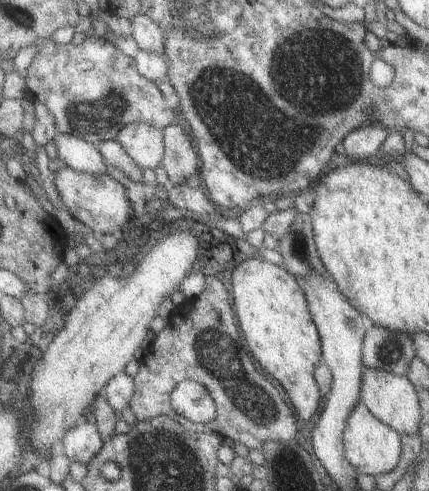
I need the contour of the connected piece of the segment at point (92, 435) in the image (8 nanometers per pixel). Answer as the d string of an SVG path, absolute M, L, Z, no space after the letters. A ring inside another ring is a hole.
M90 422L75 426L62 439L64 455L88 467L102 450L104 442L97 423L92 425Z

